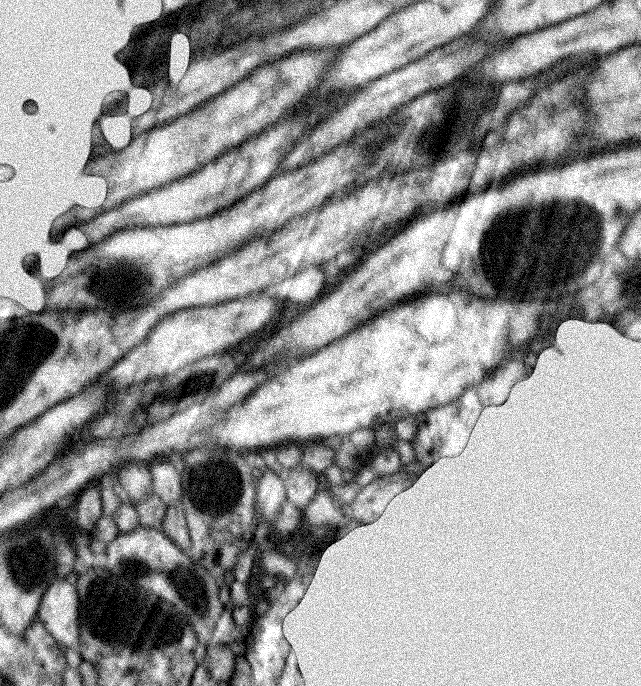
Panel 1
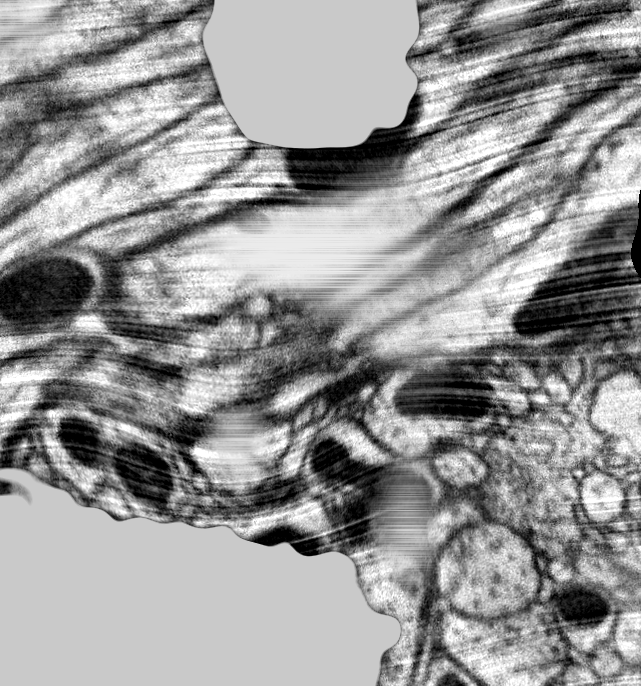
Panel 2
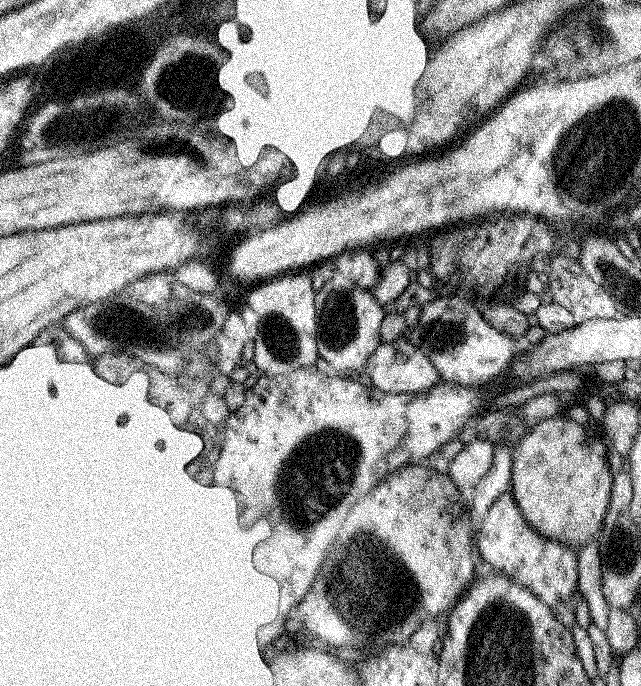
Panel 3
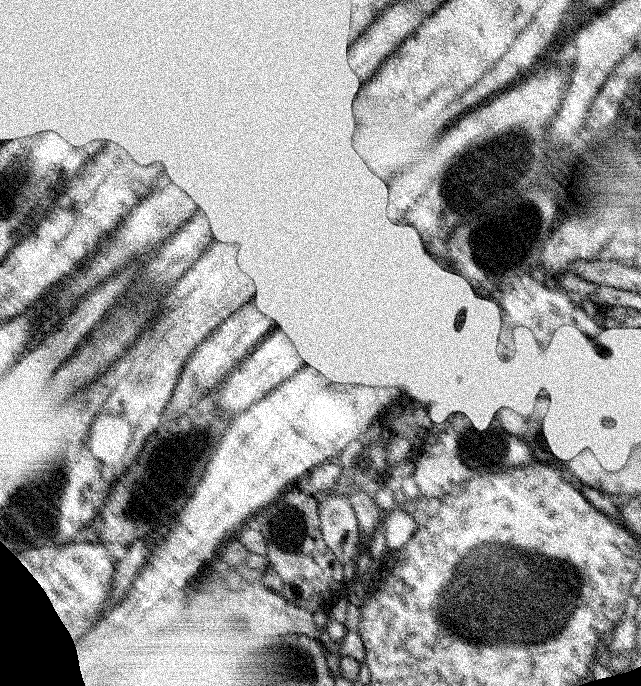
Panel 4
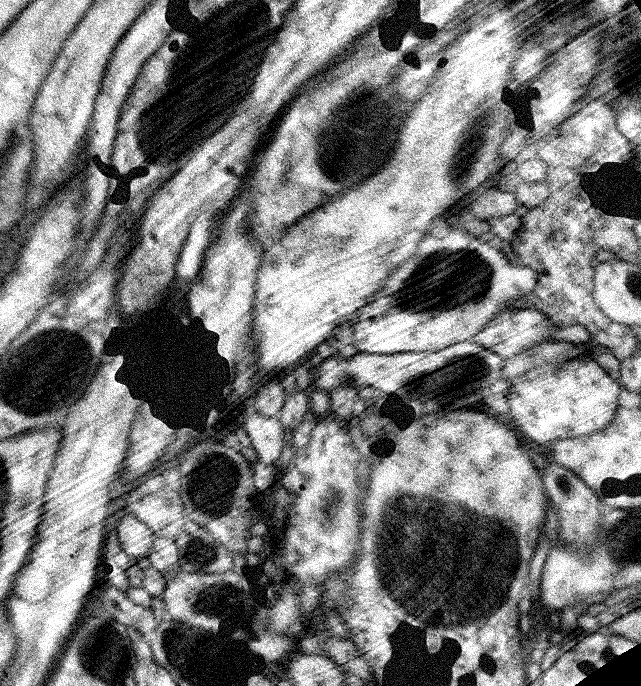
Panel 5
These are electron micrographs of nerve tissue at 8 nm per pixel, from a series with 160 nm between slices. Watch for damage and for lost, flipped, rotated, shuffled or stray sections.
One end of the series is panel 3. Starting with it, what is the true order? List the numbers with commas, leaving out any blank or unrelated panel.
3, 2, 5, 1, 4

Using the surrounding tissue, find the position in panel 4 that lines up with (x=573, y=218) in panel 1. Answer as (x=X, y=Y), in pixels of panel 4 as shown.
(x=515, y=134)

